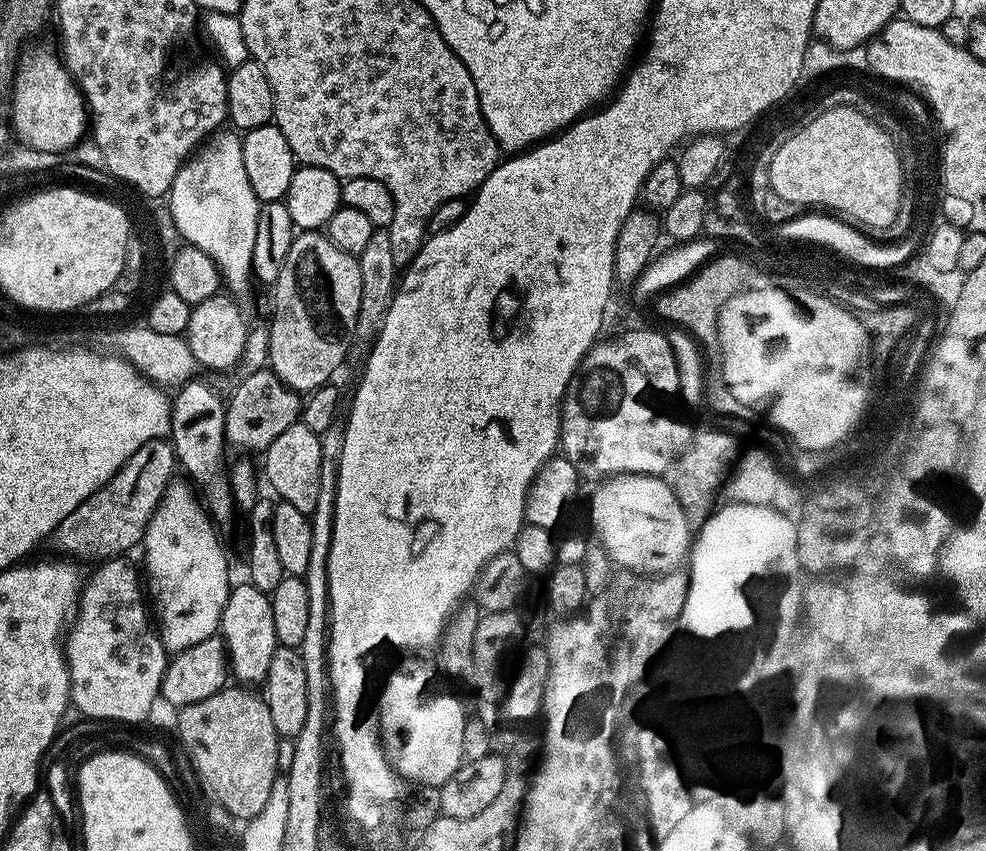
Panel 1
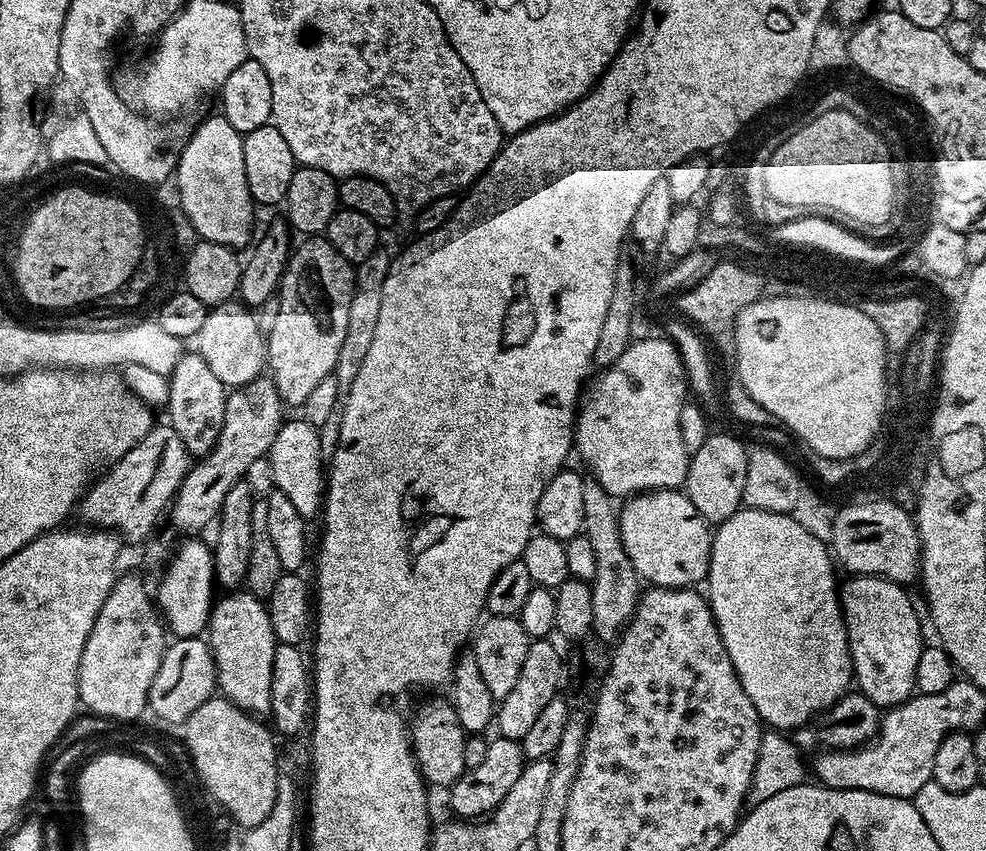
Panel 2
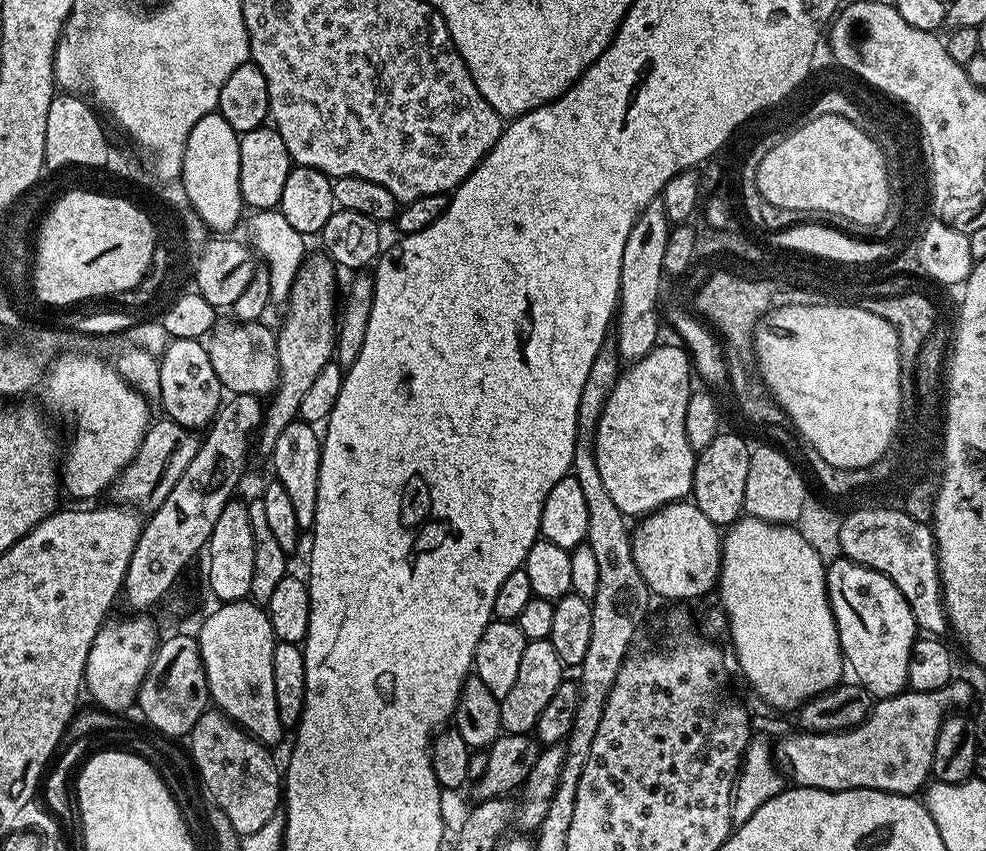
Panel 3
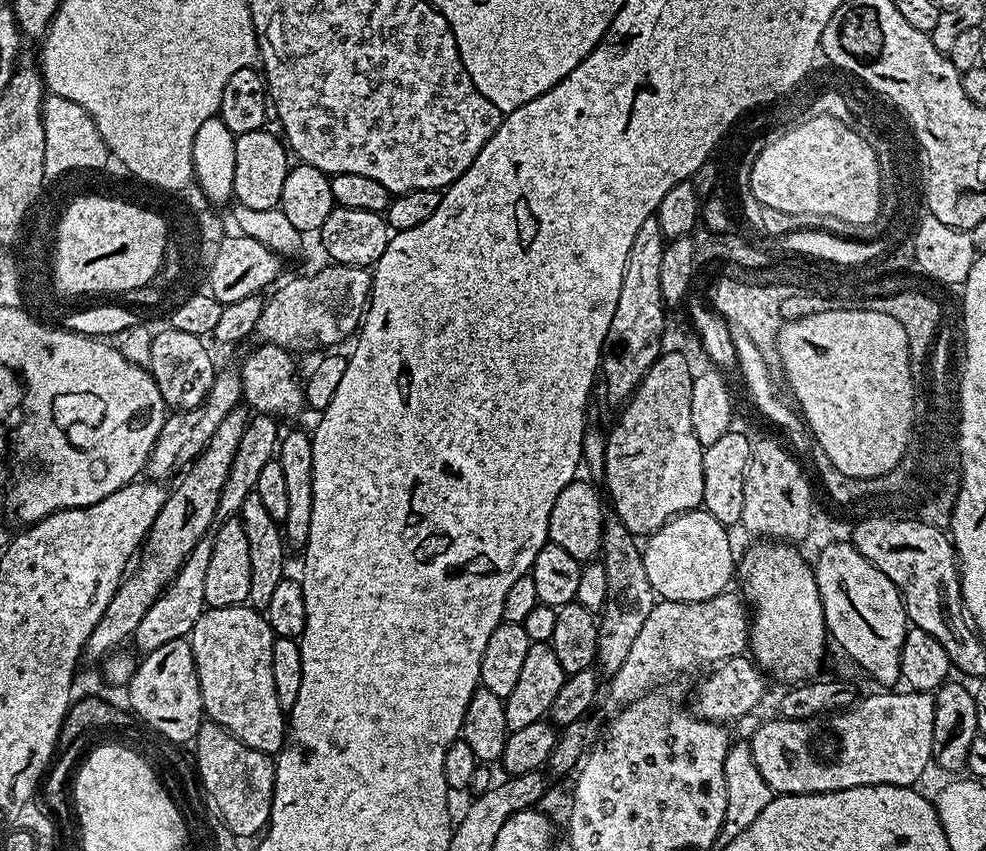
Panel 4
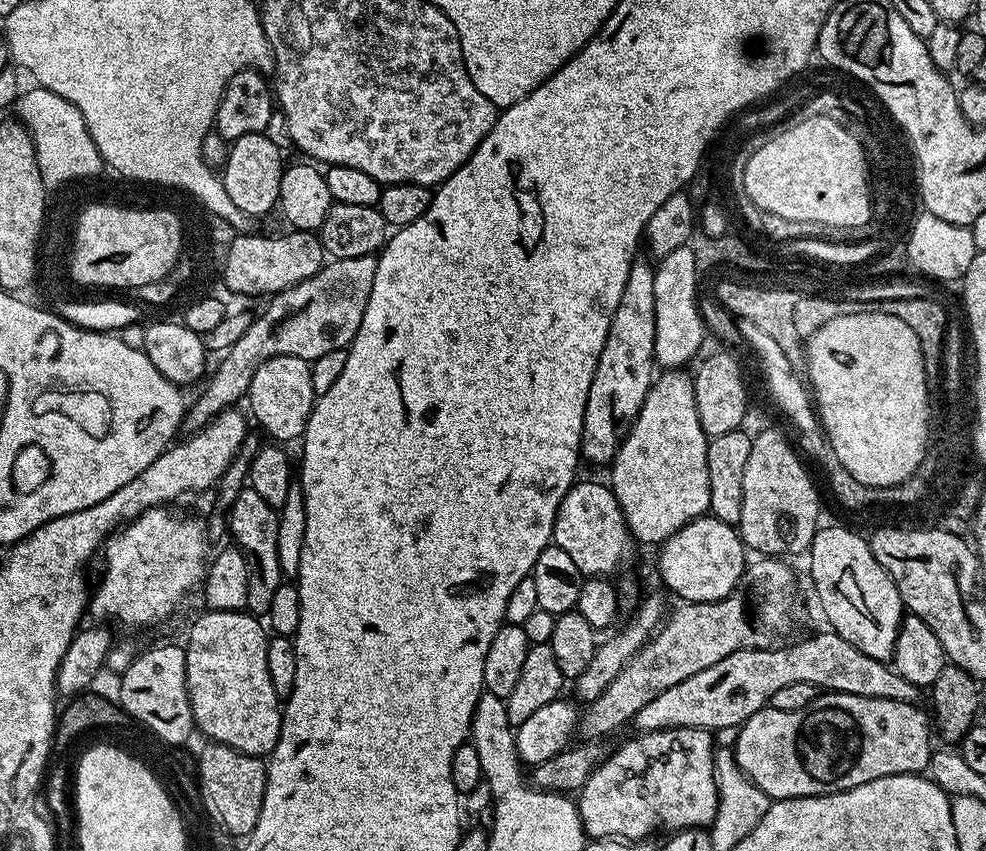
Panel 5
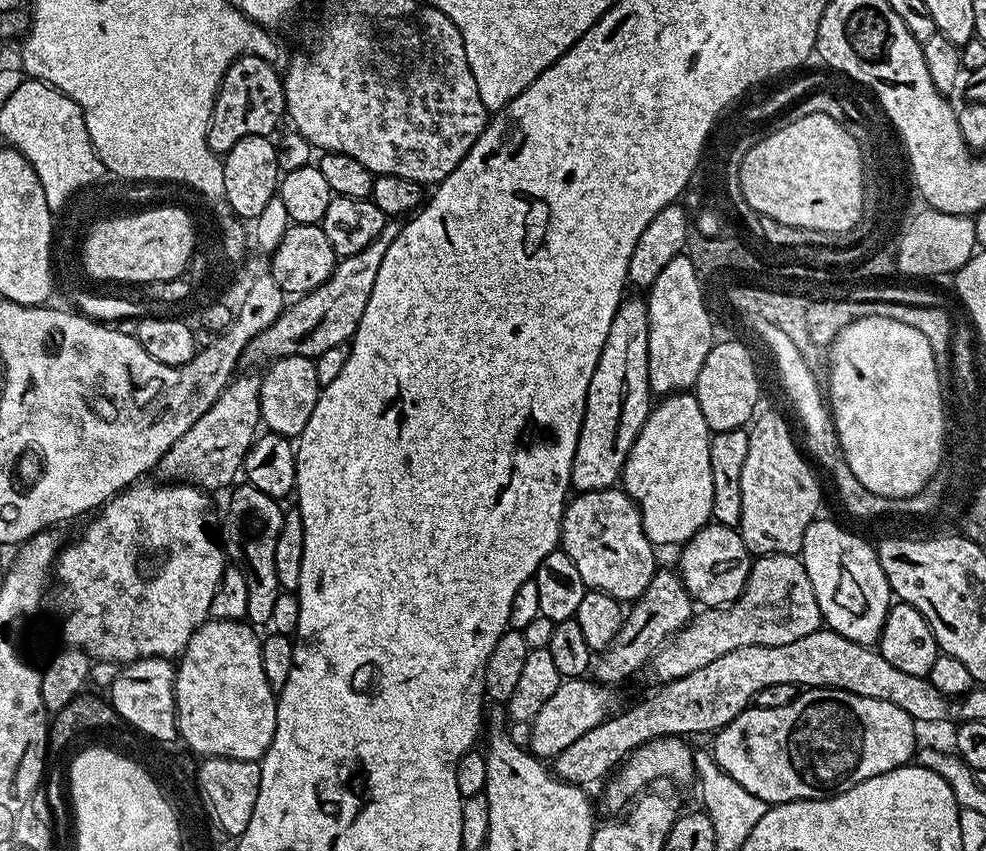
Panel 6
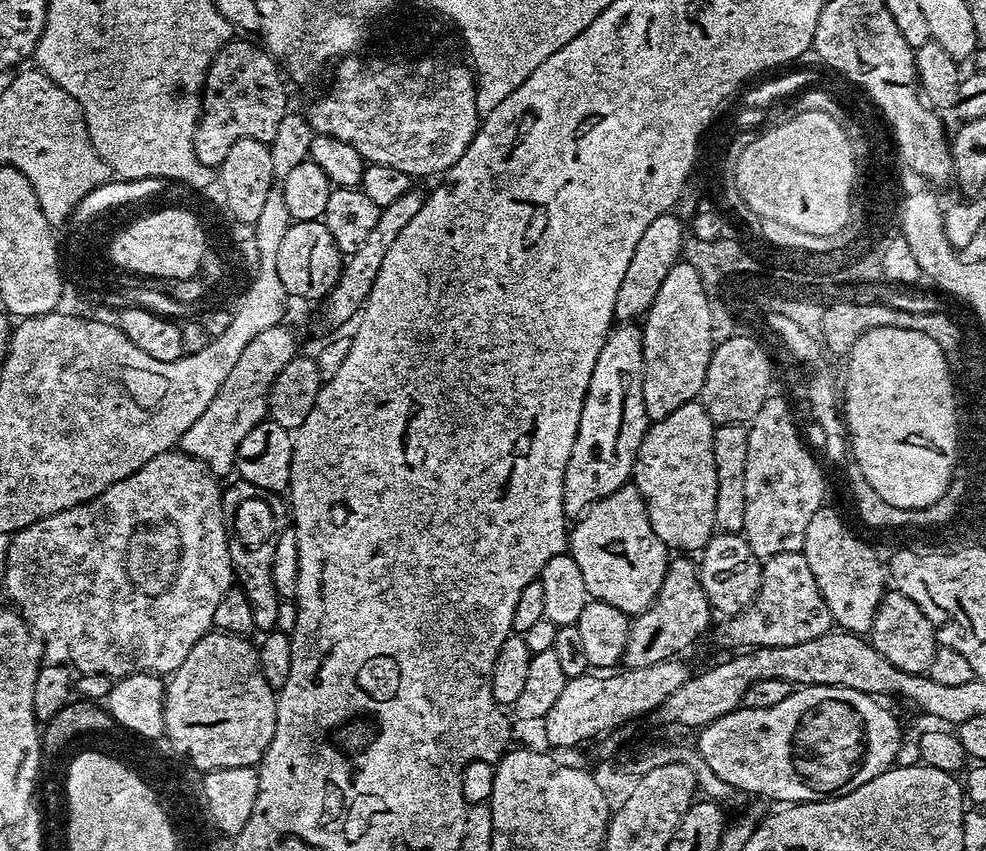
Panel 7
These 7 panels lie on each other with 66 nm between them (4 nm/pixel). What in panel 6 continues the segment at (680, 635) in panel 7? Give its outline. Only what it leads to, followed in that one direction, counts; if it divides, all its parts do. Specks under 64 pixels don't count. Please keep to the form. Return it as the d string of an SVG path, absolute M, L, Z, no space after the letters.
M657 569L649 586L639 599L633 601L631 608L610 646L593 663L592 676L597 683L616 686L616 683L624 681L643 665L645 667L669 637L683 629L694 615L694 601L673 569Z

